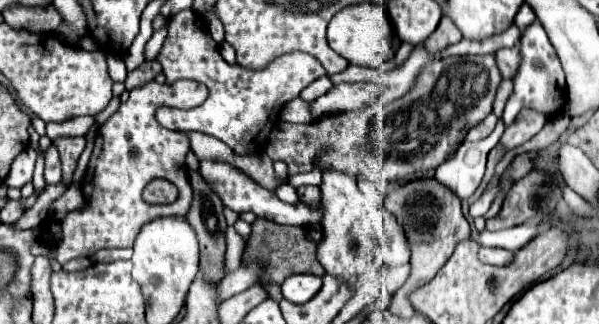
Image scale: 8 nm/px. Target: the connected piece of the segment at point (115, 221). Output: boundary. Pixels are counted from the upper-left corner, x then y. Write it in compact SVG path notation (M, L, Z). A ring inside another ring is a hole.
M179 80L172 85L146 83L140 89L130 91L126 103L98 129L94 151L90 157L86 181L82 193L86 207L68 213L62 223L62 243L56 249L56 259L66 263L76 257L92 257L100 249L132 247L134 239L150 219L162 215L186 217L192 205L192 187L186 171L186 153L190 151L190 139L184 133L164 129L156 121L158 107L192 109L204 103L208 97L206 85L191 80ZM152 179L166 179L178 187L178 199L170 205L148 205L142 199L146 183Z

